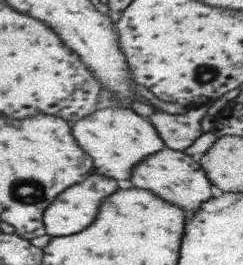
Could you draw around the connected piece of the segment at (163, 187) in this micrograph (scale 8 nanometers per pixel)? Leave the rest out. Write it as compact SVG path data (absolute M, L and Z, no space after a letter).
M167 147L137 163L133 167L129 181L131 181L131 185L135 185L139 189L147 189L153 195L157 195L159 199L165 199L167 203L173 203L187 215L197 213L201 203L212 197L209 190L211 189L210 181L201 169L199 162L193 161L191 156L182 151L175 151Z

